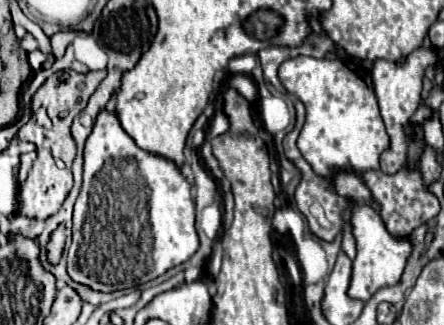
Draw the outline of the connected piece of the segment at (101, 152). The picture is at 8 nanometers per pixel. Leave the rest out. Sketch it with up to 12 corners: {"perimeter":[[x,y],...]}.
{"perimeter":[[103,110],[85,142],[71,280],[137,288],[197,248],[171,160]]}

